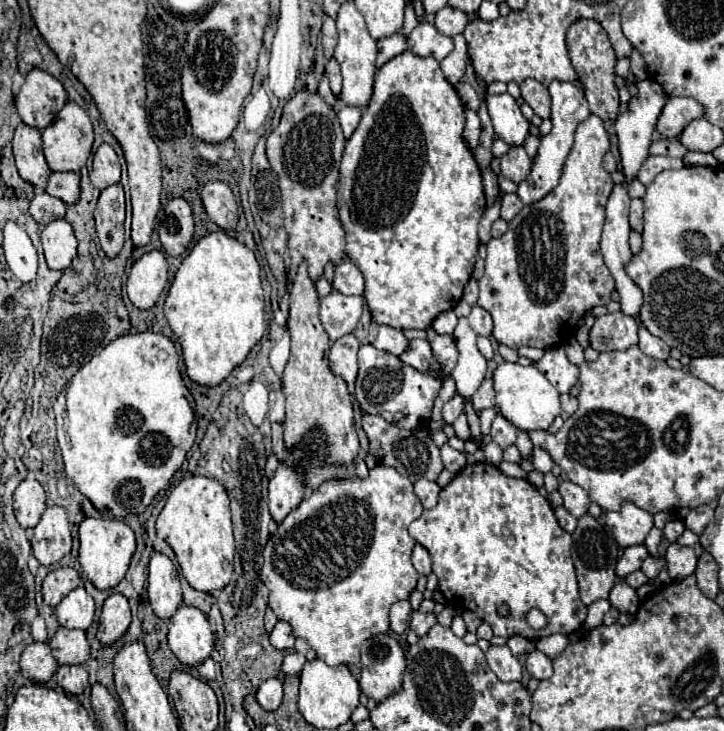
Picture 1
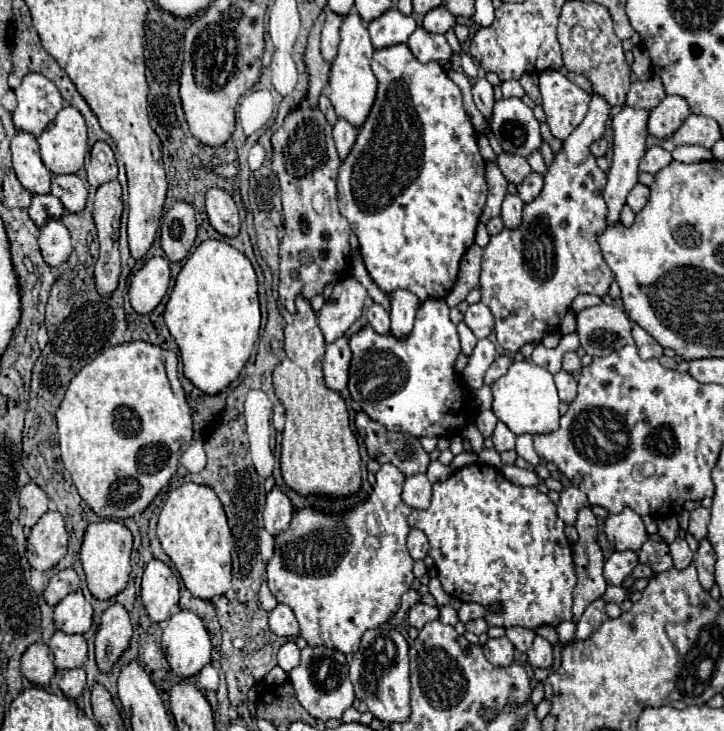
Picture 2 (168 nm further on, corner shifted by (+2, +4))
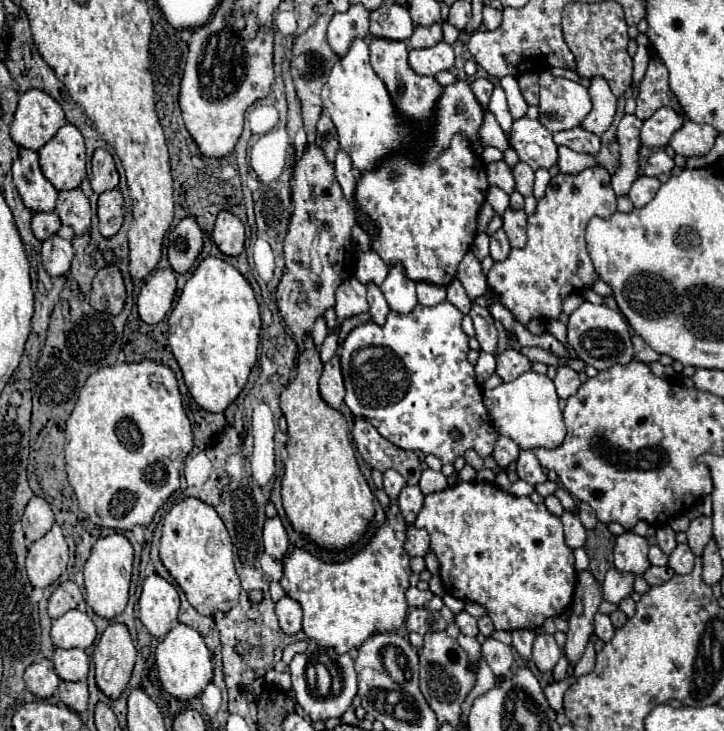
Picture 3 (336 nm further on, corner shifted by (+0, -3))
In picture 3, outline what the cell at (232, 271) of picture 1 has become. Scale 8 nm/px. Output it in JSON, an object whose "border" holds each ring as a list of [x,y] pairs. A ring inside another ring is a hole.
{"border":[[[206,257],[194,275],[186,281],[182,295],[168,317],[168,325],[168,345],[180,365],[192,399],[210,413],[222,413],[240,395],[248,381],[250,369],[256,365],[256,349],[260,343],[260,313],[250,283],[224,259]]]}

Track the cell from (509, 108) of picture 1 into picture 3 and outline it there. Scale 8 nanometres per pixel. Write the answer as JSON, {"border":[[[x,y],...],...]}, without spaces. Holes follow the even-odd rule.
{"border":[[[522,117],[514,121],[508,141],[520,161],[528,163],[532,169],[550,169],[558,161],[558,145],[552,133],[536,119]]]}

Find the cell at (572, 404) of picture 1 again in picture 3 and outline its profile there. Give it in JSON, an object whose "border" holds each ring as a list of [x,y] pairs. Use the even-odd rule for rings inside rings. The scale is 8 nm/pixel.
{"border":[[[560,365],[558,367],[558,373],[554,377],[554,385],[556,385],[556,391],[562,399],[568,399],[570,395],[574,395],[580,387],[580,379],[578,379],[578,371],[574,371],[572,367],[568,365]]]}

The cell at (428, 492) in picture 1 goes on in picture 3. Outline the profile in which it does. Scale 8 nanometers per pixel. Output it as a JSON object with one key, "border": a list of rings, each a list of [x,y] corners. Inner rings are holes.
{"border":[[[406,485],[400,491],[400,495],[398,495],[398,507],[400,507],[400,513],[402,513],[402,517],[404,517],[404,521],[408,525],[414,523],[414,519],[416,519],[418,511],[422,509],[422,505],[424,505],[424,495],[422,495],[420,487]]]}

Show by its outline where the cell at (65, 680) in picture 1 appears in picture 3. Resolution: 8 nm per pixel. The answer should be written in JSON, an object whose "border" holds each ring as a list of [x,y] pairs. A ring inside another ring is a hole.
{"border":[[[84,681],[78,683],[60,683],[60,699],[62,703],[66,703],[70,709],[74,709],[76,713],[86,711],[88,707],[88,687]]]}

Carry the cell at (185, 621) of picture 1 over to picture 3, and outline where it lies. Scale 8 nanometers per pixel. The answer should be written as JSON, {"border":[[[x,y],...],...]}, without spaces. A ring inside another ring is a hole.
{"border":[[[180,623],[156,647],[156,669],[158,669],[158,679],[166,693],[170,693],[178,701],[190,701],[196,695],[200,695],[212,681],[214,667],[212,667],[212,655],[204,645],[202,635],[192,627]]]}

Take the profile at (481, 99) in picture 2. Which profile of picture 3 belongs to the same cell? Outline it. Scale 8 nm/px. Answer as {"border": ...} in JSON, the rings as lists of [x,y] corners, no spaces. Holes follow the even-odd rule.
{"border":[[[476,77],[476,79],[472,81],[472,91],[474,91],[476,99],[482,103],[482,107],[488,107],[492,89],[494,89],[494,85],[492,85],[486,77]]]}

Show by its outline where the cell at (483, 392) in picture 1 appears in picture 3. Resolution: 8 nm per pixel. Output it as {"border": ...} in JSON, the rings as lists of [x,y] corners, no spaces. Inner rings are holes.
{"border":[[[506,349],[504,353],[498,355],[498,367],[496,373],[504,379],[504,381],[514,381],[516,377],[520,377],[522,373],[530,371],[532,363],[530,359],[526,359],[520,351],[516,349]]]}

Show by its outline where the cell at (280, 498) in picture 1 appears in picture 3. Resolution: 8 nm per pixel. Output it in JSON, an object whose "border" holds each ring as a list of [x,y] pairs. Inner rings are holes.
{"border":[[[280,517],[266,519],[266,523],[264,523],[264,549],[276,561],[282,561],[284,555],[288,553],[288,535],[286,535],[286,529],[284,529]]]}

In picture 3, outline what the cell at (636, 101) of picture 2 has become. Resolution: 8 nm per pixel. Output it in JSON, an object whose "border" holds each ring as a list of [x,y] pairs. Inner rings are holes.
{"border":[[[652,55],[646,75],[640,83],[640,93],[636,97],[636,117],[644,121],[652,117],[660,107],[672,107],[674,111],[684,115],[676,95],[670,91],[666,65],[658,59],[658,55]]]}

